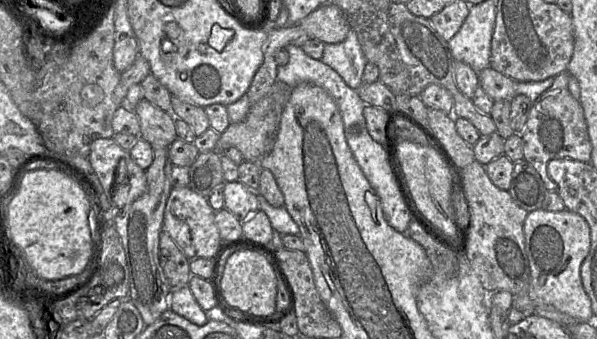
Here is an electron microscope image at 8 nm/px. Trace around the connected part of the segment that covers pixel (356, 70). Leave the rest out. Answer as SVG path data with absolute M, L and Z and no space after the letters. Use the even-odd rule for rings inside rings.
M351 28L343 42L325 44L321 61L334 69L352 89L358 90L364 84L363 72L368 61Z

